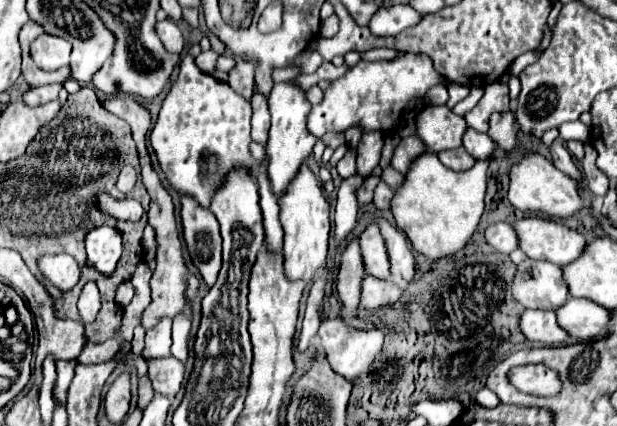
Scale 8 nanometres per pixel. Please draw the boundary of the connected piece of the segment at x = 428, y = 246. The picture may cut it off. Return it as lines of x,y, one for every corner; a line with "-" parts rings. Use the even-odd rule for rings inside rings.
434,152
422,154
412,166
410,172
406,174
406,182
400,190
396,190
396,196
392,200
392,212
396,218
396,224
400,230
406,232
406,236
412,242
412,248
420,254
424,254
430,260
440,260
446,256
454,256
462,248
468,246
470,238
478,230
480,218
484,214
484,196
486,196
486,168
488,162
476,162
472,170
466,172
454,172
448,170

